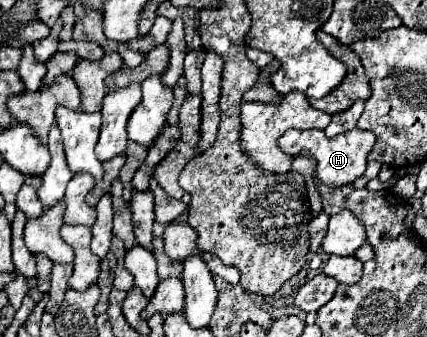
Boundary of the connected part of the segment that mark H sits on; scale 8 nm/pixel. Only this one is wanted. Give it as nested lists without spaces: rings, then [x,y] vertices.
[[[360,128],[342,132],[334,138],[326,138],[326,134],[322,130],[288,130],[280,138],[280,148],[282,148],[282,152],[286,152],[290,156],[298,156],[302,150],[308,150],[318,162],[318,182],[342,186],[342,184],[354,184],[354,180],[364,174],[366,158],[370,154],[374,142],[376,142],[374,134],[360,130]]]

